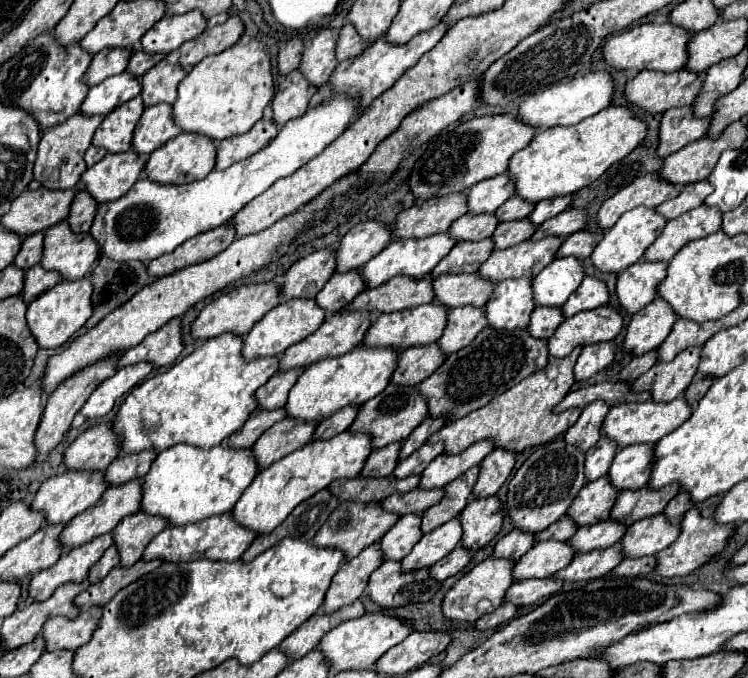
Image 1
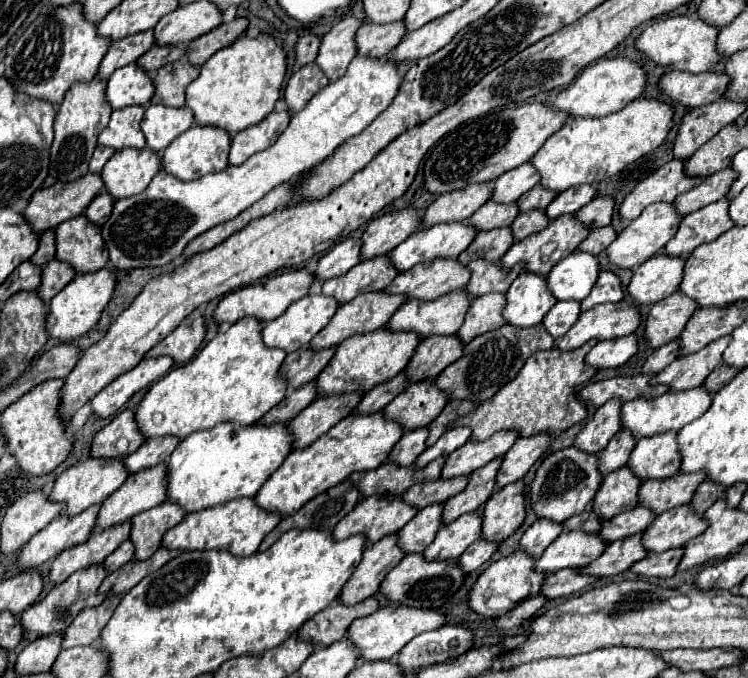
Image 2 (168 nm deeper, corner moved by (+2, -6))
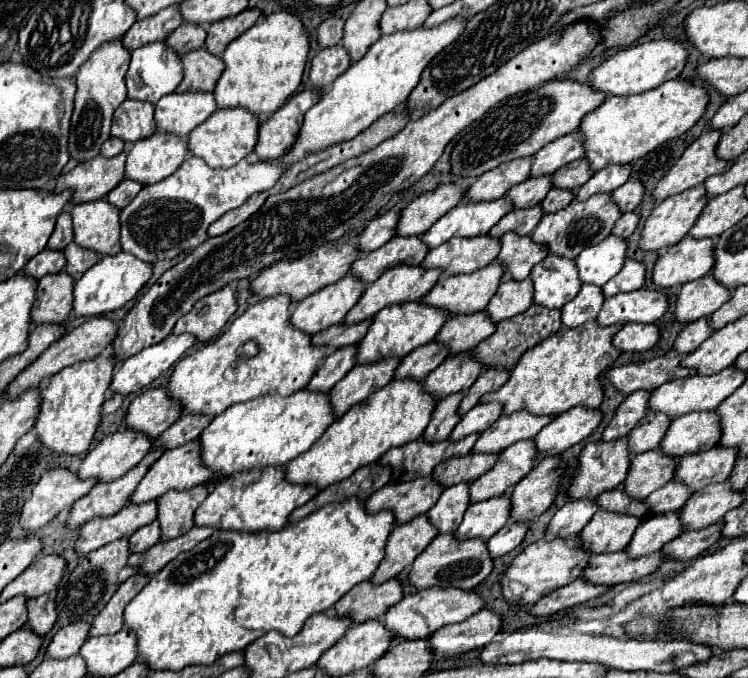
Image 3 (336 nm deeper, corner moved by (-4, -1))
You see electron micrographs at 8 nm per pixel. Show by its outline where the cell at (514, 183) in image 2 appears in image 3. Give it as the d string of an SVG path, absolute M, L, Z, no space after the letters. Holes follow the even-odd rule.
M570 133L566 137L560 137L558 141L552 141L544 149L540 149L532 157L532 167L530 167L530 177L542 177L558 171L560 167L582 159L584 149L582 143L578 141L578 133Z

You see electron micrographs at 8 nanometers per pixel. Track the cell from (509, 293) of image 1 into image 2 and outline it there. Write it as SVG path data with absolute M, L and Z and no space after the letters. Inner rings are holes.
M522 272L506 292L504 318L508 324L520 328L536 326L554 304L556 298L548 290L546 276Z

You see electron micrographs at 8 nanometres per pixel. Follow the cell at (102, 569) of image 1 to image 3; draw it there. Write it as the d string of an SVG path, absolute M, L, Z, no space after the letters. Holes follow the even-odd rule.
M152 521L144 527L140 527L130 539L130 553L142 553L142 551L148 551L152 545L156 545L160 539L160 527L158 527L158 521Z

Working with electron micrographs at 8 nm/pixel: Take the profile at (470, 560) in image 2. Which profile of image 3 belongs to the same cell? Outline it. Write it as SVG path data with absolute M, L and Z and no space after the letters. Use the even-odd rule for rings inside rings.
M508 523L508 525L504 525L502 531L498 531L494 537L490 537L486 541L490 557L494 559L494 557L510 553L514 547L520 545L526 531L528 531L528 523Z

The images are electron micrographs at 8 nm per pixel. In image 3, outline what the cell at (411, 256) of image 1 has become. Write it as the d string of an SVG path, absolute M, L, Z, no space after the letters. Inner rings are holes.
M504 197L482 203L464 201L440 217L424 235L420 235L420 239L428 249L434 249L452 237L480 237L486 235L502 219L502 215L510 211L512 205L510 201L504 201Z

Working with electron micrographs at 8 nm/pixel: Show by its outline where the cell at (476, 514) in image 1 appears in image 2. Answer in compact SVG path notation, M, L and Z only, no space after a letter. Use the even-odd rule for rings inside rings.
M524 480L512 482L484 504L484 526L482 538L502 542L512 536L526 518L526 500L524 500Z

